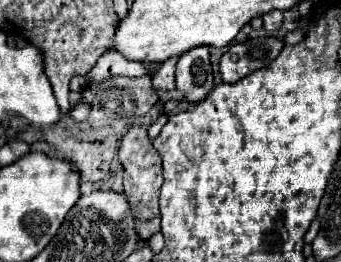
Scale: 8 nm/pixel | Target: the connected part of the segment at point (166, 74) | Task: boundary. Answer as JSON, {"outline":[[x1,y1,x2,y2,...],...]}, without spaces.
{"outline":[[176,56,172,60,164,60,164,64,158,64,158,68,152,72,152,84,156,90,174,90,174,66,176,66]]}

